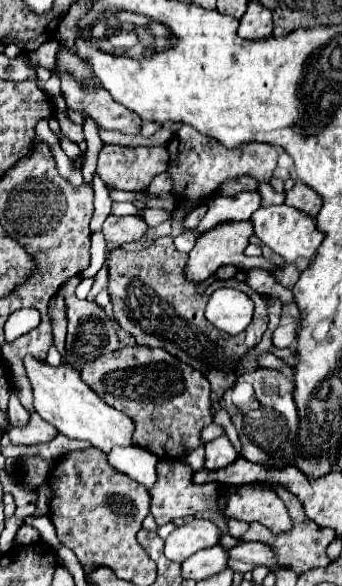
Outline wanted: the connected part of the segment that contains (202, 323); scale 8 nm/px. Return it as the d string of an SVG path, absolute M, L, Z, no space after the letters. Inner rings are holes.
M172 236L158 238L150 248L140 252L126 252L124 248L112 250L108 294L114 304L114 318L126 332L130 332L136 338L138 344L150 348L164 348L172 356L180 358L182 362L196 366L196 370L200 370L202 374L206 374L208 370L222 370L222 366L234 366L234 368L226 368L226 372L240 374L238 362L250 350L256 348L256 344L262 340L262 334L266 332L268 326L266 302L256 290L252 290L248 284L242 284L238 280L216 280L212 286L206 288L204 294L198 294L198 284L188 282L184 278L186 256L188 254L178 252L174 248ZM220 286L240 288L256 302L254 322L238 336L220 332L204 316L208 296L212 294L212 290L218 290Z

